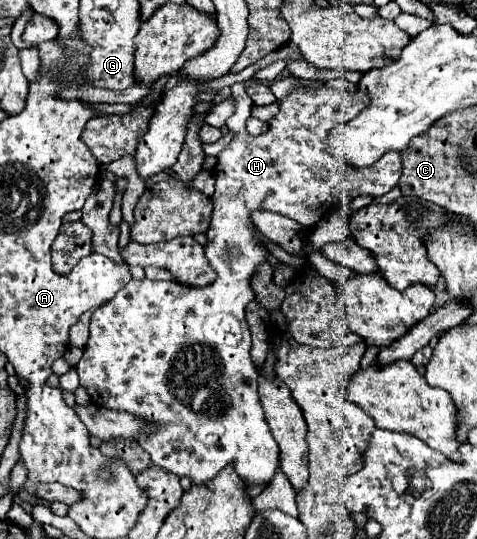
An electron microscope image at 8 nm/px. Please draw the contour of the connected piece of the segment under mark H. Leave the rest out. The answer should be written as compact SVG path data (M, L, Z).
M236 82L232 86L232 98L234 98L234 114L228 118L226 126L232 130L234 138L232 142L228 144L228 148L224 149L217 156L217 164L214 168L214 177L216 184L216 192L212 196L212 202L214 202L214 216L212 216L212 224L210 224L210 230L206 232L208 236L208 244L206 244L206 256L212 264L212 268L218 272L218 278L216 282L212 282L210 286L204 286L204 288L191 288L180 284L180 282L164 282L164 280L130 280L108 304L104 304L102 308L96 308L96 312L92 314L92 320L90 320L90 340L84 348L84 356L82 360L78 362L78 376L80 376L80 386L88 390L90 394L90 400L102 408L112 408L112 410L124 410L144 422L154 422L156 424L156 430L152 434L142 434L142 438L138 438L138 444L150 454L152 462L160 468L166 468L168 472L174 472L176 476L188 476L194 484L202 484L210 478L214 478L226 464L234 464L236 472L240 474L240 478L244 478L248 484L268 484L272 478L274 478L274 472L276 472L276 466L278 466L278 444L276 440L272 438L272 432L268 428L268 422L264 420L264 410L260 406L260 398L258 398L258 370L254 368L252 360L250 360L250 348L252 348L252 340L250 340L250 330L248 330L248 324L246 324L246 318L244 318L244 310L246 310L246 304L250 300L254 300L254 292L252 292L252 286L250 286L250 278L256 274L256 268L258 264L262 264L266 260L266 248L262 244L262 240L258 238L256 234L256 228L250 220L250 212L254 208L266 208L270 212L278 212L282 216L288 216L288 218L302 218L302 214L306 212L308 208L308 228L316 226L322 216L326 216L332 206L334 206L334 190L336 190L336 204L344 204L344 202L350 202L350 198L356 198L356 196L382 196L386 192L390 192L396 184L398 184L398 178L402 174L402 156L400 152L396 150L390 150L386 152L384 156L380 156L372 166L368 168L348 168L346 162L342 162L340 158L334 158L330 152L328 152L328 146L326 146L326 140L328 140L328 134L330 130L334 130L336 126L340 124L346 124L350 122L352 118L356 118L368 104L370 104L370 98L362 92L362 90L354 90L354 92L348 92L344 88L328 88L328 86L318 86L318 88L292 88L282 100L280 100L280 112L268 122L270 124L270 130L266 134L260 134L260 136L250 136L246 132L246 120L250 118L250 110L252 110L252 102L250 102L250 96L246 94L246 88L248 84L246 82Z

